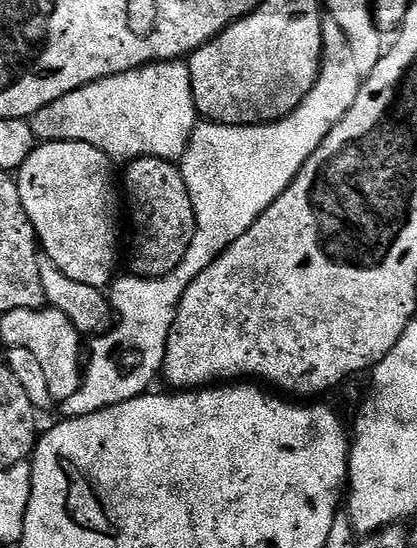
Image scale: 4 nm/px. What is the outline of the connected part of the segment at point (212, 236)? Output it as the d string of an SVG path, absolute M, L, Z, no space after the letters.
M327 18L323 21L323 62L319 66L319 77L313 90L309 90L307 97L288 116L282 116L279 120L271 121L270 124L196 123L189 137L189 146L181 158L181 171L195 211L195 233L189 250L185 250L185 258L181 258L181 262L172 272L156 280L130 274L124 274L124 276L119 274L112 279L109 285L109 299L115 319L113 327L90 341L91 361L88 364L86 361L77 394L73 394L73 398L62 401L64 417L88 416L109 406L129 402L133 398L144 395L150 389L147 387L154 382L155 376L157 380L162 373L167 339L175 321L175 310L185 290L230 244L237 238L241 238L241 234L245 234L245 230L249 230L253 222L257 222L259 215L268 206L266 199L251 196L247 188L238 192L237 189L226 188L223 184L279 184L278 186L291 184L295 175L301 170L301 166L305 166L305 162L317 150L317 146L321 146L329 130L333 130L333 126L337 126L337 122L345 118L349 106L353 106L353 98L357 98L360 83L361 77L350 60L349 41L345 38L344 31L337 26L337 22Z

